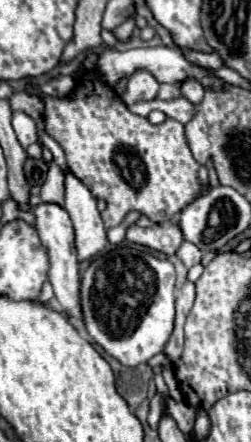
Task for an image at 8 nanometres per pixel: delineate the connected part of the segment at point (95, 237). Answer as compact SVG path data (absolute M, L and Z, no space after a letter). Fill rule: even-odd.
M70 171L66 173L64 187L66 187L64 209L70 213L70 221L74 225L78 259L80 261L92 259L108 243L106 241L106 227L104 227L104 221L102 221L100 211L96 207L96 197Z

